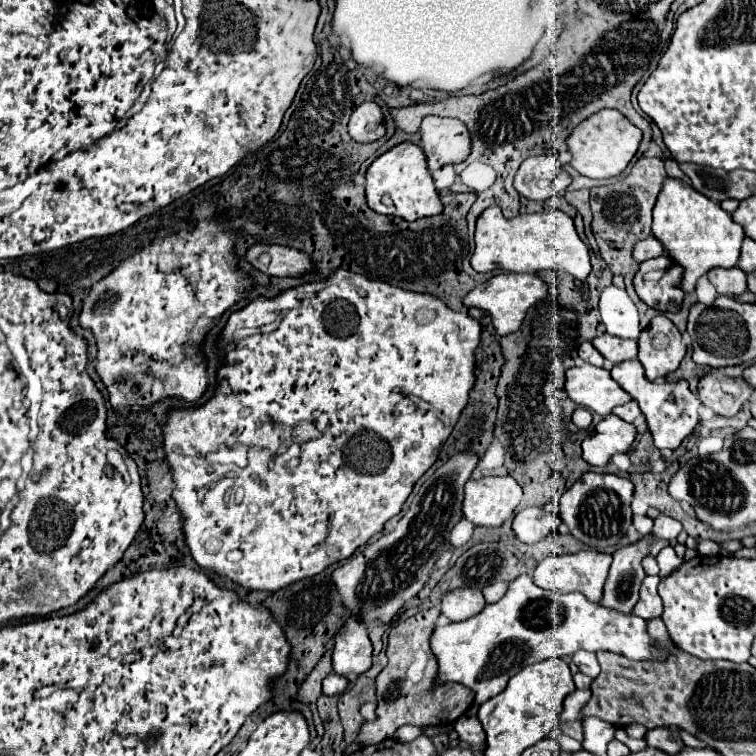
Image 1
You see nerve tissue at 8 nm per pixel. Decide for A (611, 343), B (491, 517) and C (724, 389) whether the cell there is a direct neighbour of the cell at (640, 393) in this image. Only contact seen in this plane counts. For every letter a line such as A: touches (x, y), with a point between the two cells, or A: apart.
A: touches (626, 360)
B: apart
C: touches (698, 398)

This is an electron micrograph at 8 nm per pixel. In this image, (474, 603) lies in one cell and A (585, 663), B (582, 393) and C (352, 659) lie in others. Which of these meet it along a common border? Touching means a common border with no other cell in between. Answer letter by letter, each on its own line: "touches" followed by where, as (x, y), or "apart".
A: apart
B: apart
C: apart

